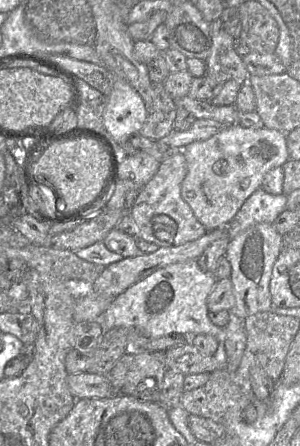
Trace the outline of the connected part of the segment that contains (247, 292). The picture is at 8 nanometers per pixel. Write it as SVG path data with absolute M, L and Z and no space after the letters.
M270 223L254 224L232 238L225 257L230 263L235 306L232 311L241 319L272 310L269 283L273 265L282 249L282 235Z

